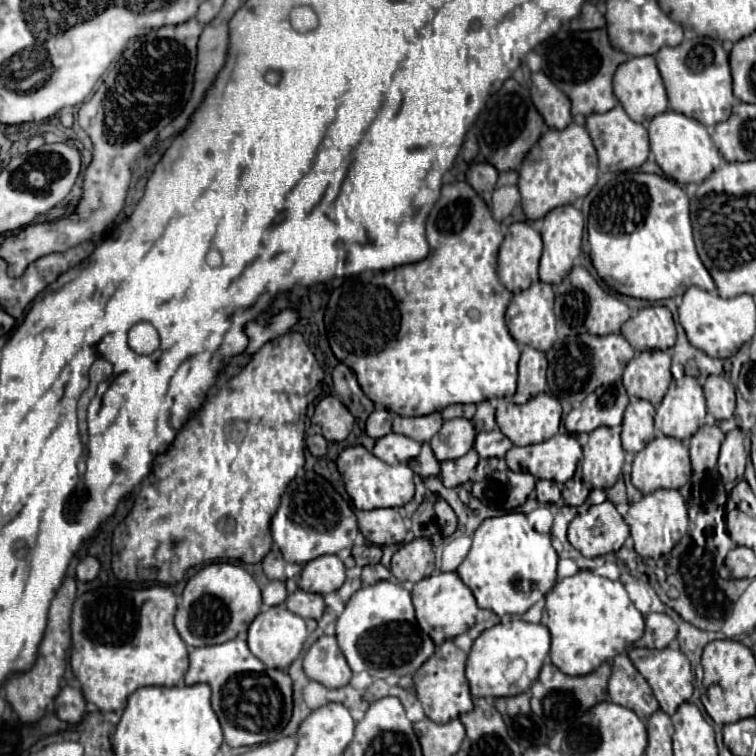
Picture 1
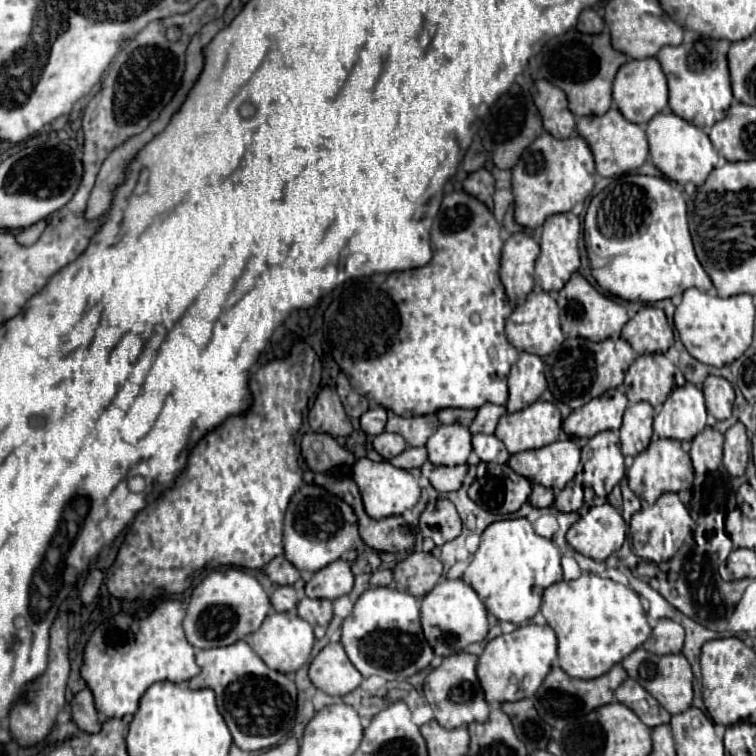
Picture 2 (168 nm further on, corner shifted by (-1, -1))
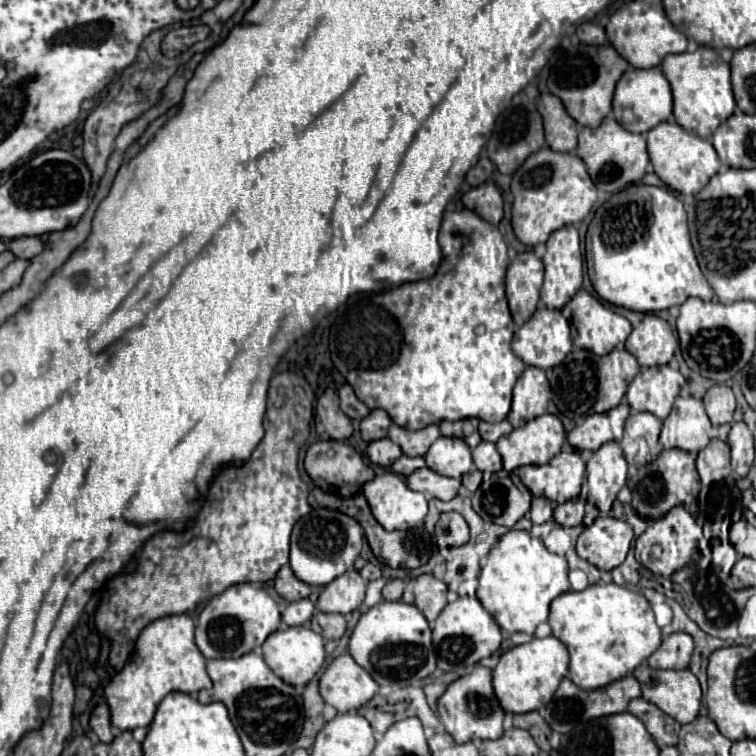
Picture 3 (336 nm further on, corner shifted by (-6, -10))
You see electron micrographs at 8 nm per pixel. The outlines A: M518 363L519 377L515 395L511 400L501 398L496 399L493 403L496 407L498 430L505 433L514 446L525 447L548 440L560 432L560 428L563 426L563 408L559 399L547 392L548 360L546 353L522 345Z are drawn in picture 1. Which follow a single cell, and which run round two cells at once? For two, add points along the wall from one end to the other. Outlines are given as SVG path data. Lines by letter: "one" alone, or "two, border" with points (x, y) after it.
A: two, border (546, 390), (544, 389), (523, 403), (515, 403), (510, 400)

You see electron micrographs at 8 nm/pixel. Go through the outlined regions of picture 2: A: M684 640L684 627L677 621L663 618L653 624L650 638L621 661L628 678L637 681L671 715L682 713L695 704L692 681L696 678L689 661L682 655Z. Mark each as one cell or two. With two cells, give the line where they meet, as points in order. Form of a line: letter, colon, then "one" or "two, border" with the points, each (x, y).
A: two, border (641, 647), (655, 654), (681, 652)

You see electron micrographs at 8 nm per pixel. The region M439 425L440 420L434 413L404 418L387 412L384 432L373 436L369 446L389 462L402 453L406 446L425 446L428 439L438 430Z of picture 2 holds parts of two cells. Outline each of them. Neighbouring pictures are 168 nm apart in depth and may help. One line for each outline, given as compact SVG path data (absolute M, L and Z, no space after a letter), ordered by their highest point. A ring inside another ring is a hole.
M387 412L385 430L401 435L407 446L423 447L434 432L438 430L439 425L440 420L434 413L404 418L395 415L395 413Z
M384 430L383 433L379 433L379 435L375 435L370 439L369 446L378 455L381 455L385 461L389 462L390 459L396 457L396 455L406 449L407 443L398 433L391 433Z

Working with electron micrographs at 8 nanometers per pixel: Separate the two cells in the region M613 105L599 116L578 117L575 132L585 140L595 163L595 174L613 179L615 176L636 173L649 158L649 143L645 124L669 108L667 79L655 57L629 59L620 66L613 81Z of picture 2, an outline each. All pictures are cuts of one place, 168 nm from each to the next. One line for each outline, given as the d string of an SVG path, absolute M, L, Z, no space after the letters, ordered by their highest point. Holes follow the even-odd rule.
M648 57L639 60L629 59L624 65L621 65L613 81L612 100L613 105L617 106L627 121L638 125L645 126L654 115L667 111L669 108L669 90L660 62L655 57Z
M612 105L607 113L599 116L578 117L575 132L585 140L595 163L595 174L613 179L615 176L636 173L649 158L649 143L645 126L627 121L617 106Z

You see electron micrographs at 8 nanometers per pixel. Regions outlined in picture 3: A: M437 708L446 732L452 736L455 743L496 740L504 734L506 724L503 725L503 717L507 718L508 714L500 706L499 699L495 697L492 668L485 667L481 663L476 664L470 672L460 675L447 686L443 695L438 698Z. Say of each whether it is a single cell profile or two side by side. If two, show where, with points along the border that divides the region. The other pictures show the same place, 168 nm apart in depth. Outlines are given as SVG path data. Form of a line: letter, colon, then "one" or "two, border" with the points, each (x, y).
A: one

